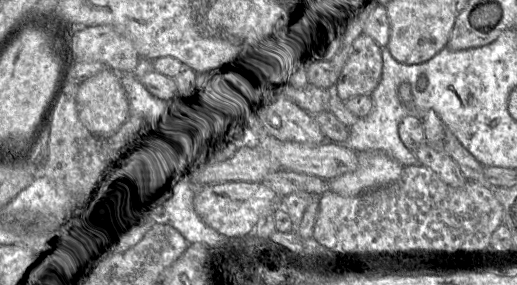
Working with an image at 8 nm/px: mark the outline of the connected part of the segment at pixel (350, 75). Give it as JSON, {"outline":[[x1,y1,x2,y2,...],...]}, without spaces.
{"outline":[[360,32,332,89,342,101,356,95,370,95,381,80,382,66,380,47,369,34]]}

